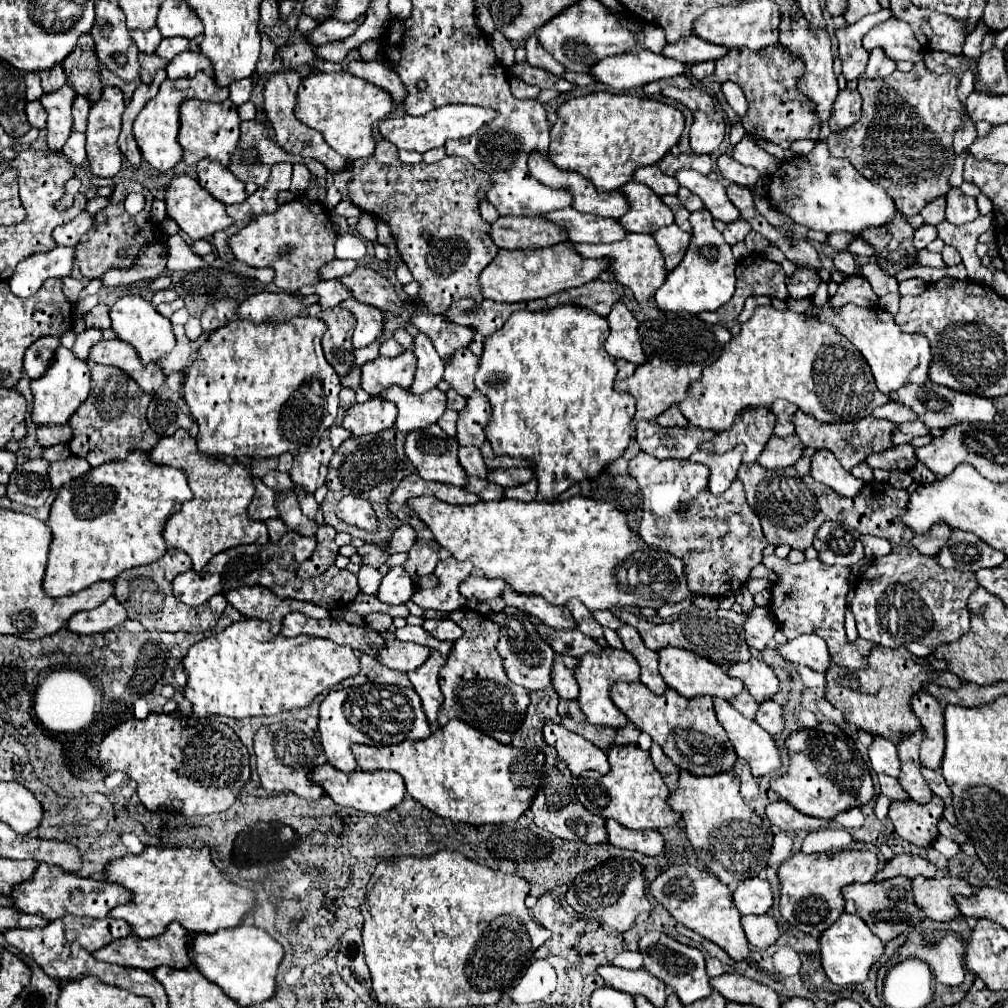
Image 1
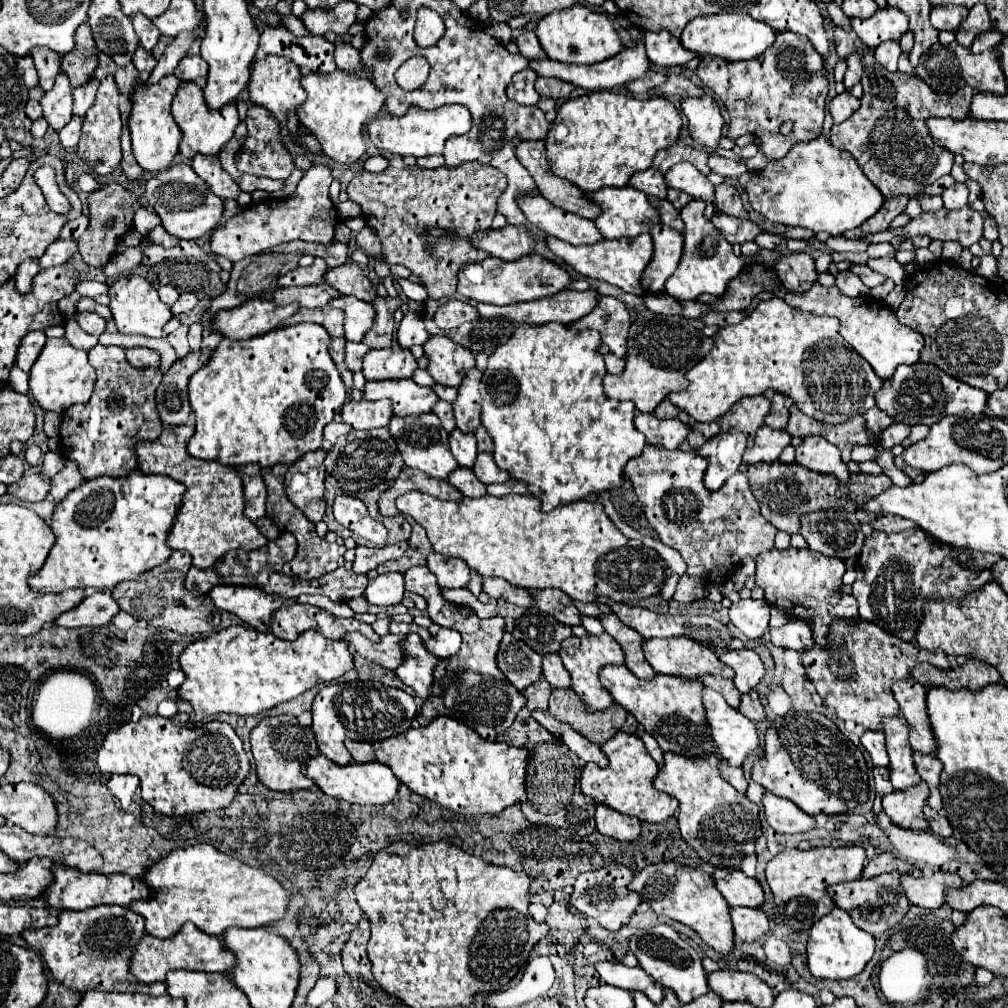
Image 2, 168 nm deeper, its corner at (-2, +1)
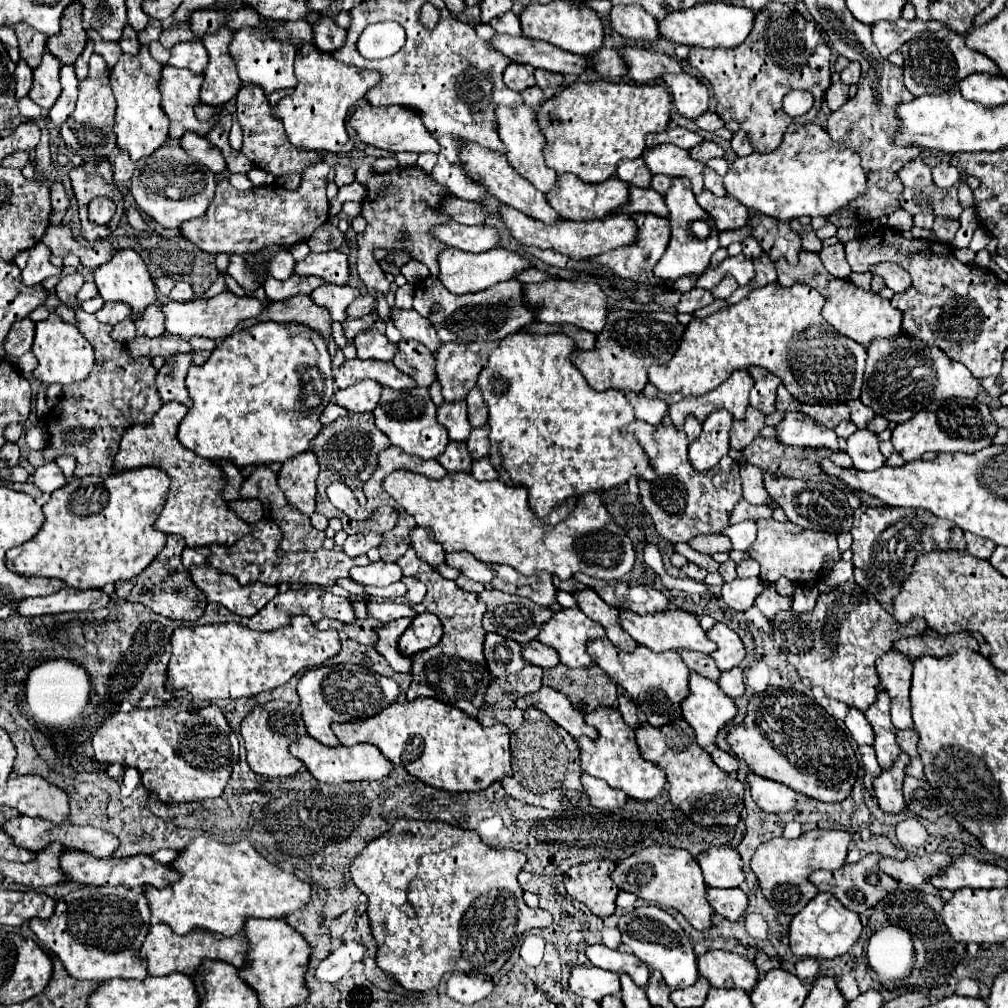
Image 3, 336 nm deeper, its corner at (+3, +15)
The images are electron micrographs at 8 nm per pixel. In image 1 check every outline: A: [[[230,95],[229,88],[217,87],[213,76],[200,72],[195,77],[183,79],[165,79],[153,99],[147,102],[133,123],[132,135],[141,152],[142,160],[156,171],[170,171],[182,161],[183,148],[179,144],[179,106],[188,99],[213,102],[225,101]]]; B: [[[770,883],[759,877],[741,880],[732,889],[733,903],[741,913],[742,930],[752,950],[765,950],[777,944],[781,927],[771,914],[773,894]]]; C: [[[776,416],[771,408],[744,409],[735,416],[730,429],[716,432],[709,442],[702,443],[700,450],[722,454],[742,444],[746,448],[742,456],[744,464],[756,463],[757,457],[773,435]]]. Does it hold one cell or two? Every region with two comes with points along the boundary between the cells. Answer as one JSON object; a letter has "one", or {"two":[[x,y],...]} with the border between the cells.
{"A":"one","B":{"two":[[770,913],[749,913],[741,916]]},"C":"one"}

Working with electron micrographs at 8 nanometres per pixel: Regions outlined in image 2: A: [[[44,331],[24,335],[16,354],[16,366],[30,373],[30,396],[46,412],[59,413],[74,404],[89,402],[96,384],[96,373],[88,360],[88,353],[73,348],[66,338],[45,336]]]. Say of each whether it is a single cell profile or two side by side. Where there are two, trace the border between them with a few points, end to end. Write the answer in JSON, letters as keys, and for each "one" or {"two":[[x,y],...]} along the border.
{"A":{"two":[[48,338],[30,367],[30,372]]}}

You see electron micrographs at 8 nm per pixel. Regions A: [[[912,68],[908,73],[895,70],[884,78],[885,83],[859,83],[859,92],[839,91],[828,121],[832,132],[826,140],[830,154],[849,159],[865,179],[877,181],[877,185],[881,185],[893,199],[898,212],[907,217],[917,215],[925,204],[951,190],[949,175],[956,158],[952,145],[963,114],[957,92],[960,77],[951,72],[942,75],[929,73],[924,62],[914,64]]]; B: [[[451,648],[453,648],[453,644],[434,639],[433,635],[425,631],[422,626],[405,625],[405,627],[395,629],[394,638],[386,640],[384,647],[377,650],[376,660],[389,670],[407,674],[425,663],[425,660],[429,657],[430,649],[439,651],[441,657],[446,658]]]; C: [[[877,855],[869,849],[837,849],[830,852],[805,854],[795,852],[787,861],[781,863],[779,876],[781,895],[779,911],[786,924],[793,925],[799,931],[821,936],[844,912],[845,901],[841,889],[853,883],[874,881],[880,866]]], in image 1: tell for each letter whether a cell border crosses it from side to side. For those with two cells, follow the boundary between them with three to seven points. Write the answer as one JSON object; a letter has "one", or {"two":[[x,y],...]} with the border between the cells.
{"A":{"two":[[859,92],[861,97],[860,117],[849,126],[832,132]]},"B":{"two":[[394,638],[423,644],[429,650]]},"C":"one"}

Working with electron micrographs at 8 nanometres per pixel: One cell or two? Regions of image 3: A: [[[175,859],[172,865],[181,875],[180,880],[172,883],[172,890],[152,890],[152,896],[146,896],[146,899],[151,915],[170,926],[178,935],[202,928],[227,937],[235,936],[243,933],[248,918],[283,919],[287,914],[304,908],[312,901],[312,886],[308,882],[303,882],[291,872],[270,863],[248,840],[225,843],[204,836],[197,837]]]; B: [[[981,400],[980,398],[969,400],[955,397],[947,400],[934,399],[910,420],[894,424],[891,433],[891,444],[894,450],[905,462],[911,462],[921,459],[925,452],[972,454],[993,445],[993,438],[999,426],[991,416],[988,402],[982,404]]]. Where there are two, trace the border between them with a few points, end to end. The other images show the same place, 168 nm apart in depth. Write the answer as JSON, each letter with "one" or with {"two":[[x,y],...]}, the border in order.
{"A":"one","B":"one"}

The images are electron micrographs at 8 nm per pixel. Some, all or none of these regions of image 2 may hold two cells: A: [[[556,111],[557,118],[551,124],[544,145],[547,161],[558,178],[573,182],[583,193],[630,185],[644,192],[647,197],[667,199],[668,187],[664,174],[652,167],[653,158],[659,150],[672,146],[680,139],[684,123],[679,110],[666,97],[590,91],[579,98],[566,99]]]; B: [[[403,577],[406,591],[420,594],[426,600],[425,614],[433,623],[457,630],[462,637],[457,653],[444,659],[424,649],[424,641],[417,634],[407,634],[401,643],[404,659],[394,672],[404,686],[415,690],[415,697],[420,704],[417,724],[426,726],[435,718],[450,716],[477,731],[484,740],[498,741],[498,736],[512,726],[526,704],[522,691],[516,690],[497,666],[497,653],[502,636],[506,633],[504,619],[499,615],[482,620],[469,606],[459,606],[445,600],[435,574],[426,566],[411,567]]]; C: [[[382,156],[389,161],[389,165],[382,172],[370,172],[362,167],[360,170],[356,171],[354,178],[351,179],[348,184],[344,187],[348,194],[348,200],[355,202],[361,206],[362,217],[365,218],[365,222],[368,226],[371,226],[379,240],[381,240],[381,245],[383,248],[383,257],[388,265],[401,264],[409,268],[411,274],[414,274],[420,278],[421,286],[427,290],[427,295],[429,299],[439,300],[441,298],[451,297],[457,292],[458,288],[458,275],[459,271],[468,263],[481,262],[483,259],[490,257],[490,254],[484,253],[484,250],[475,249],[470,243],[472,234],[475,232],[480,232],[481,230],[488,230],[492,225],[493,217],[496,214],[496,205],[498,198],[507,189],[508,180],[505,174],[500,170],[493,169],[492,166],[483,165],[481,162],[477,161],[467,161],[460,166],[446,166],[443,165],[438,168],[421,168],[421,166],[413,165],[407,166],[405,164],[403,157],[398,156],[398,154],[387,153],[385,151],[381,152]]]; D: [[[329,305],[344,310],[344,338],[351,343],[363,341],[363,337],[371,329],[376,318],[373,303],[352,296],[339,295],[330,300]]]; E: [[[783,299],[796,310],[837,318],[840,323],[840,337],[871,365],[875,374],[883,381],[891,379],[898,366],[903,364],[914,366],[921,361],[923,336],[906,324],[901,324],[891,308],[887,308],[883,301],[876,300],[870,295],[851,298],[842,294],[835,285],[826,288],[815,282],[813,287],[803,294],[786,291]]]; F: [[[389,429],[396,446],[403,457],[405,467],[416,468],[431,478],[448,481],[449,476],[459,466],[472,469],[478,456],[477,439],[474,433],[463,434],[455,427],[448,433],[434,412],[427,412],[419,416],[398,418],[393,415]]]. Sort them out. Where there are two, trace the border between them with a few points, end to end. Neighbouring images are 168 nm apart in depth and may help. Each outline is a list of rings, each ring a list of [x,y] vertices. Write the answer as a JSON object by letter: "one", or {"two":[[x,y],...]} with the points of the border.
{"A":{"two":[[651,167],[637,171],[628,180],[629,184]]},"B":{"two":[[439,659],[432,671],[431,690],[433,693],[420,704]]},"C":"one","D":"one","E":"one","F":{"two":[[450,433],[448,435],[450,453],[459,465]]}}

